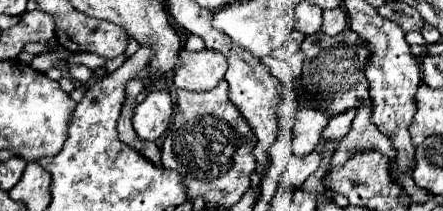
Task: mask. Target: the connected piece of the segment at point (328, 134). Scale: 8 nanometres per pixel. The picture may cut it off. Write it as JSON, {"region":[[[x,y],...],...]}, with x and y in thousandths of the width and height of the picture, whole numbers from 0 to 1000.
{"region":[[[790,517],[790,526],[781,526],[781,536],[767,536],[767,545],[749,555],[745,583],[736,592],[731,630],[727,630],[727,668],[740,668],[740,659],[772,659],[772,649],[786,630],[799,545],[804,545],[804,517]]]}

